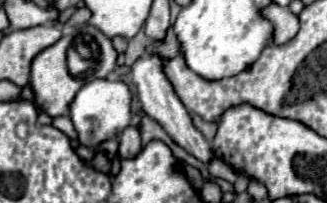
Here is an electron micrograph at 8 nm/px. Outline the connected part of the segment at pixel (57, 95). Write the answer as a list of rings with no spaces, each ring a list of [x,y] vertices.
[[[64,33],[54,45],[42,49],[42,53],[38,53],[32,61],[32,69],[30,69],[30,89],[34,93],[34,101],[38,105],[40,111],[48,113],[50,117],[60,117],[60,115],[68,115],[70,113],[70,101],[74,101],[78,89],[82,89],[84,79],[78,79],[74,75],[70,75],[68,65],[66,65],[66,49],[72,43],[72,35]]]

